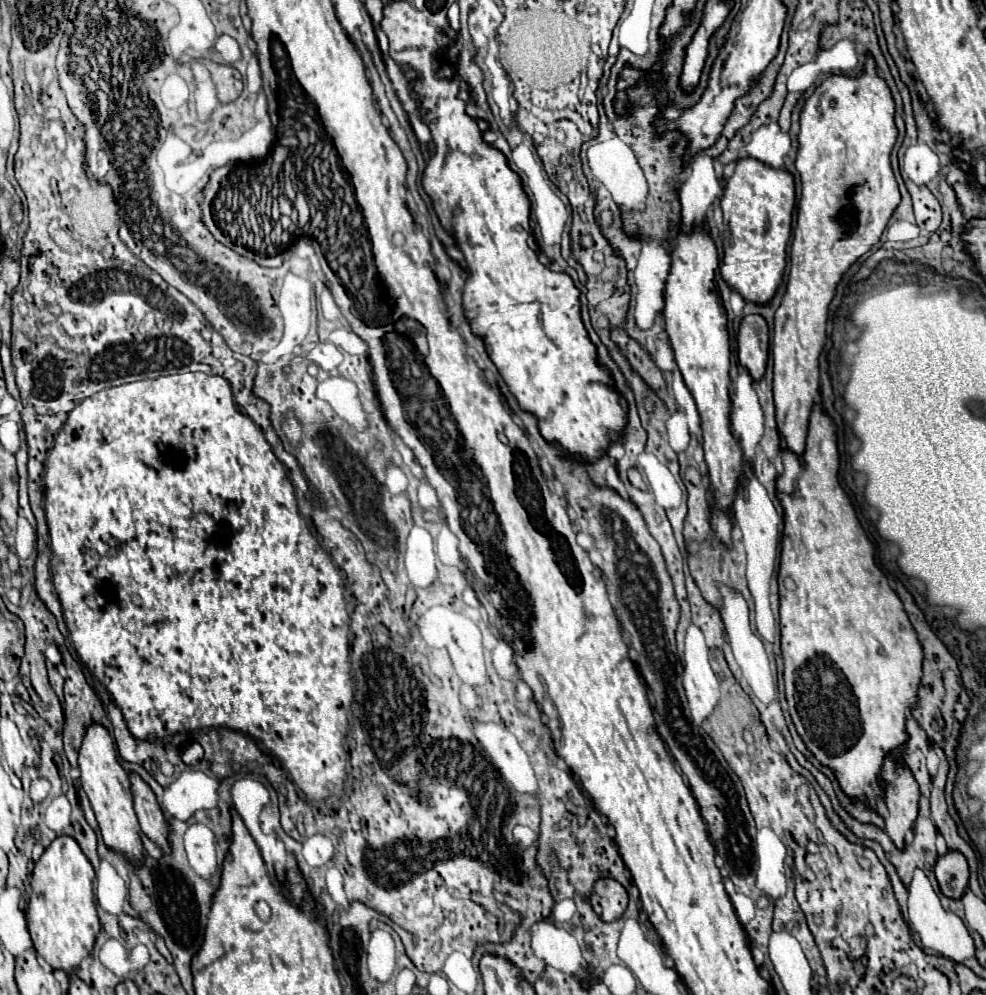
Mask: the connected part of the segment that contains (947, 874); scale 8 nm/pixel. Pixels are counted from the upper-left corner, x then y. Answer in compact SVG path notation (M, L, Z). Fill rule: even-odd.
M949 850L937 858L935 876L941 886L941 892L949 898L961 898L969 882L969 866L961 852Z

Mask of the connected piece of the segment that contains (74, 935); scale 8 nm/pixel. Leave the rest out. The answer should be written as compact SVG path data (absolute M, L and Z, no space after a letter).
M57 836L35 862L31 872L31 892L25 910L33 946L51 968L71 972L93 950L99 932L99 918L93 894L95 870L71 836Z

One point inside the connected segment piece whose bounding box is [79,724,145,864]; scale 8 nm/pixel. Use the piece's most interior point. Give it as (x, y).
(104, 781)

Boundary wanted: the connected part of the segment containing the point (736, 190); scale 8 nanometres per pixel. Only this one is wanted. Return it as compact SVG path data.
M751 156L739 158L733 176L721 196L723 210L723 280L745 300L767 304L781 282L791 236L791 214L795 208L793 174L771 168Z

